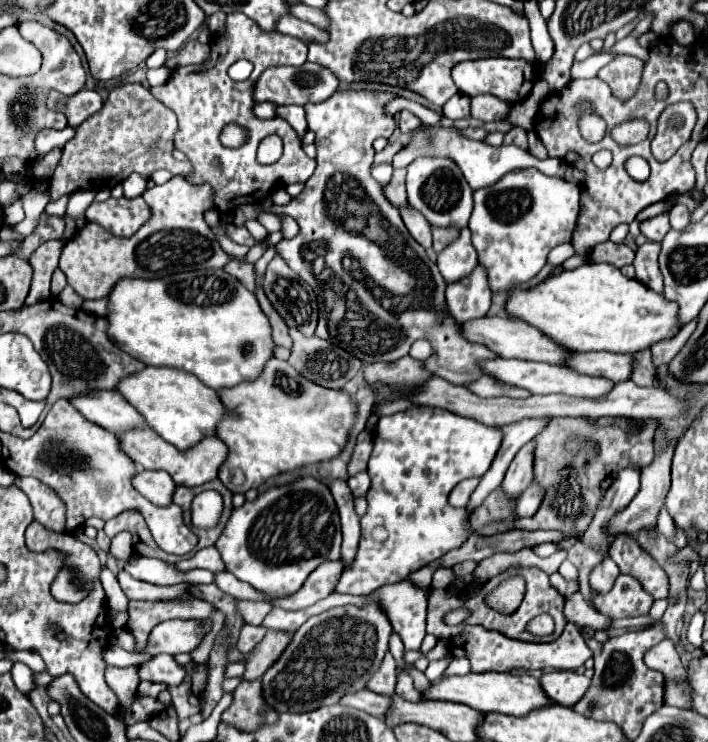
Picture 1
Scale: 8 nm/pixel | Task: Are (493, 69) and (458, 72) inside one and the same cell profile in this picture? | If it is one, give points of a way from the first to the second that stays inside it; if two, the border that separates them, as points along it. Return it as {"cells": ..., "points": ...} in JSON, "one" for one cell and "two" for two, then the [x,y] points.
{"cells":"one","points":[[468,78]]}

